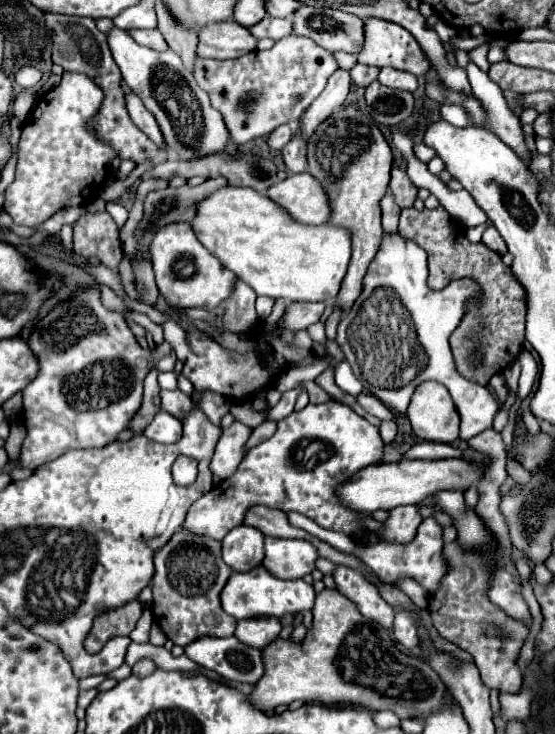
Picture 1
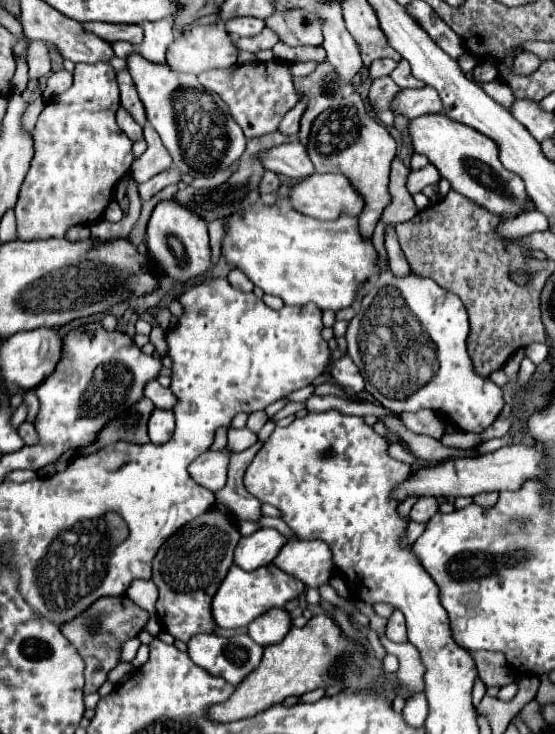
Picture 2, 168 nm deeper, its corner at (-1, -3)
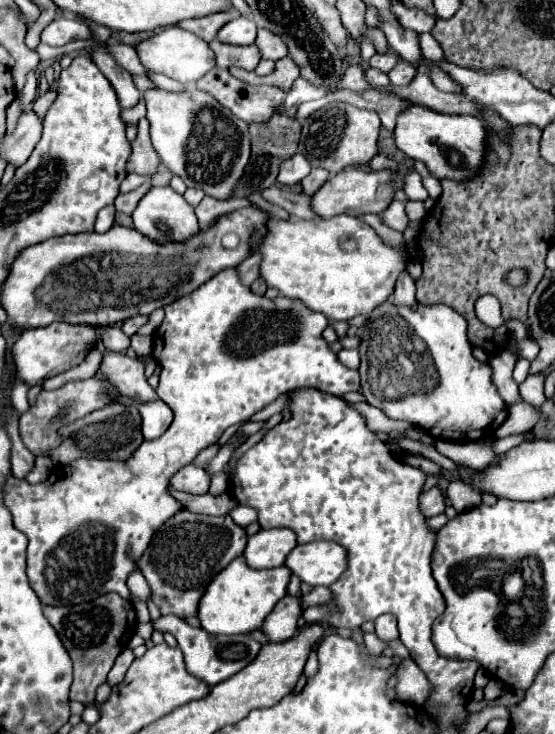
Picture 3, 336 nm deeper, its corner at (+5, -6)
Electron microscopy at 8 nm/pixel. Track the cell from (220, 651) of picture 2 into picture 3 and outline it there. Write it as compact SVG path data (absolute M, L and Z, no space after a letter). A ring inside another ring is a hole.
M162 616L160 620L152 622L156 630L162 630L162 632L172 632L178 640L178 646L180 650L184 652L184 660L186 660L186 668L190 674L194 674L196 678L204 680L208 686L216 686L224 680L228 680L230 676L234 676L236 672L240 672L242 668L246 668L258 654L260 650L260 642L248 638L248 636L212 636L208 634L206 630L202 628L192 628L188 626L182 618L178 616Z

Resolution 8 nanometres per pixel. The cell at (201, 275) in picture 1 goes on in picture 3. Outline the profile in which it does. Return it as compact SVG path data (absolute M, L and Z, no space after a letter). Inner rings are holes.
M152 186L136 206L132 218L134 228L156 242L182 242L200 230L194 208L184 200L184 196L176 194L170 186Z

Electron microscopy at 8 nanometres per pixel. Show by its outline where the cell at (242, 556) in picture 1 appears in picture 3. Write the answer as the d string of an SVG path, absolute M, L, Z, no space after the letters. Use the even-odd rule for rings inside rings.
M290 528L260 530L248 538L244 556L250 568L278 568L284 566L288 552L292 552L296 544L296 534Z

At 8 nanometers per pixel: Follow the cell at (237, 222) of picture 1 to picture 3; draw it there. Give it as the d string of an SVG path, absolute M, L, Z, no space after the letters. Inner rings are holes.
M334 216L328 220L268 220L268 234L260 242L262 278L268 286L278 288L286 298L300 298L310 310L322 312L328 320L348 322L354 316L370 314L372 308L384 304L392 292L398 276L406 272L406 246L416 240L416 230L408 228L408 236L400 248L392 248L366 222L354 216Z

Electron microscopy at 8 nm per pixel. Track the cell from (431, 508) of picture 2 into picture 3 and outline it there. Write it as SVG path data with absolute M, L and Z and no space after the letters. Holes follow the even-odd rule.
M430 488L428 492L422 494L420 498L420 506L422 506L422 512L426 518L432 518L436 514L442 514L446 510L446 502L444 502L444 494L440 488Z

